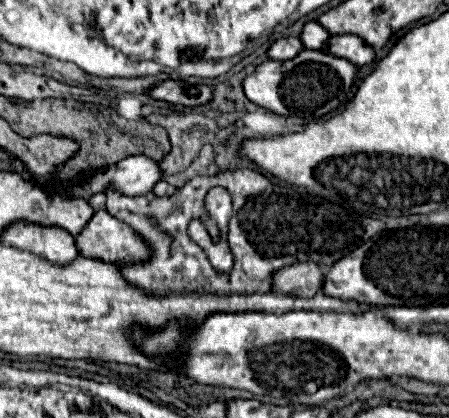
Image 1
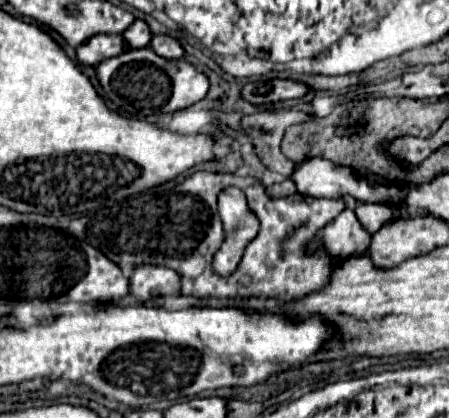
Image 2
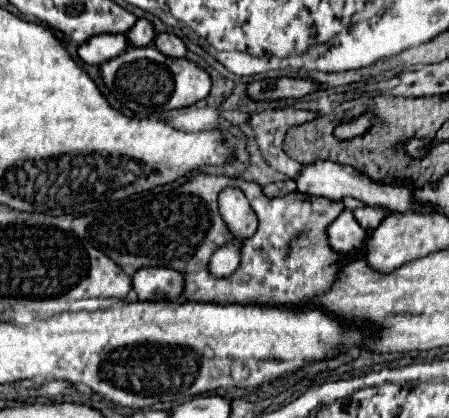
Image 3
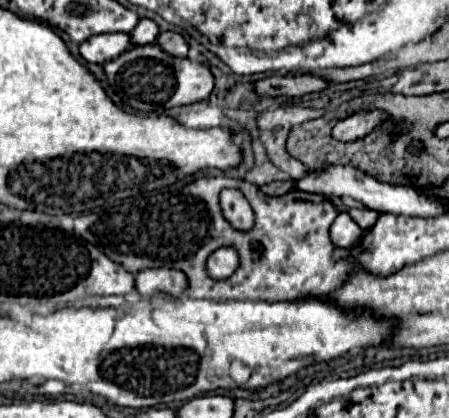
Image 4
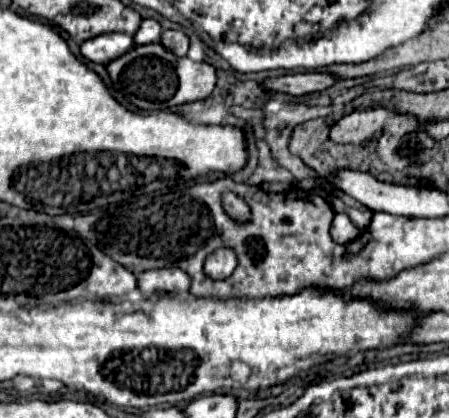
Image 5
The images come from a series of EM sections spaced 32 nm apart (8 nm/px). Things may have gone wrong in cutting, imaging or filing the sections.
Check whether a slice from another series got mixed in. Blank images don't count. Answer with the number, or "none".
none

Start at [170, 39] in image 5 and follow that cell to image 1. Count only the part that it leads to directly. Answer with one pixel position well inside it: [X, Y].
[284, 50]

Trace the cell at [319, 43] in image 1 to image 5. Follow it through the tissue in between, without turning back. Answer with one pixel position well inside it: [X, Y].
[150, 31]

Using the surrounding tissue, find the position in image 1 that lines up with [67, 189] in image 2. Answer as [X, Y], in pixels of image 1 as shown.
[381, 189]

